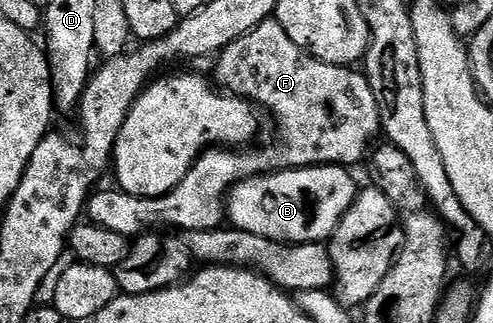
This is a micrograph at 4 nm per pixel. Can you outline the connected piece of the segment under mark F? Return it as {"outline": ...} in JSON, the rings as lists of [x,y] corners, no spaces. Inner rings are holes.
{"outline":[[[275,17],[268,18],[262,24],[258,24],[258,28],[246,32],[246,36],[231,42],[226,49],[220,51],[215,62],[215,81],[227,93],[235,94],[237,98],[246,98],[257,107],[265,106],[272,113],[272,118],[276,121],[276,143],[273,146],[264,146],[261,150],[209,148],[197,158],[183,180],[169,194],[163,194],[160,198],[129,197],[125,206],[116,206],[115,189],[97,189],[89,197],[86,207],[86,218],[89,223],[127,236],[139,235],[142,228],[175,228],[180,232],[218,230],[226,222],[226,199],[232,193],[232,187],[237,186],[239,182],[257,178],[260,174],[291,170],[298,166],[356,168],[363,158],[365,161],[369,157],[377,141],[375,138],[381,137],[380,105],[365,74],[352,66],[335,66],[323,62],[298,48],[298,44],[290,40],[286,28],[282,28],[282,24],[276,21]]]}

